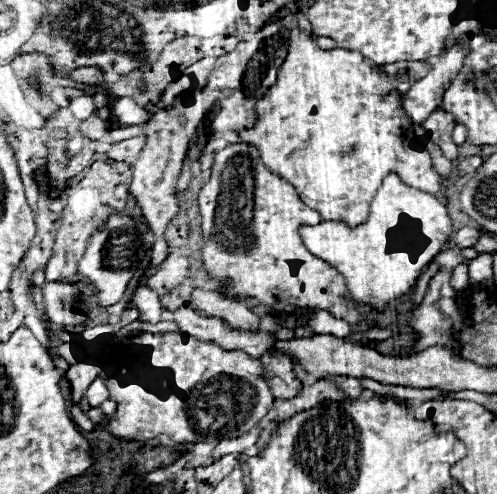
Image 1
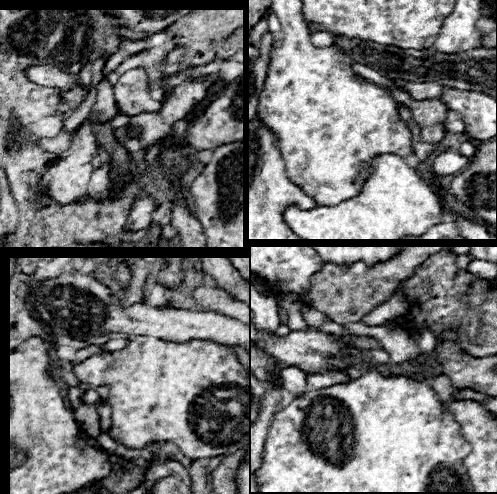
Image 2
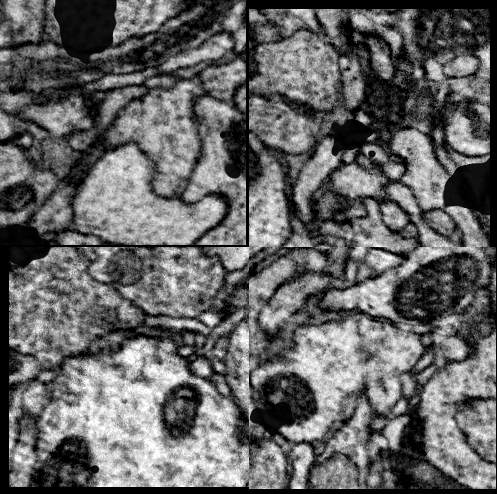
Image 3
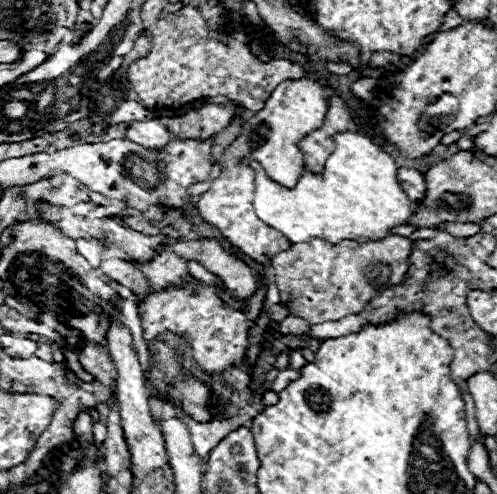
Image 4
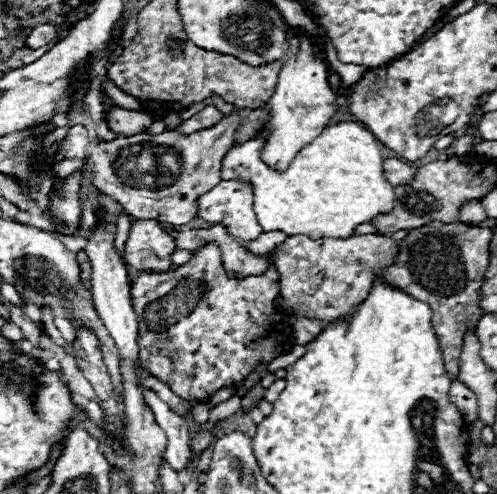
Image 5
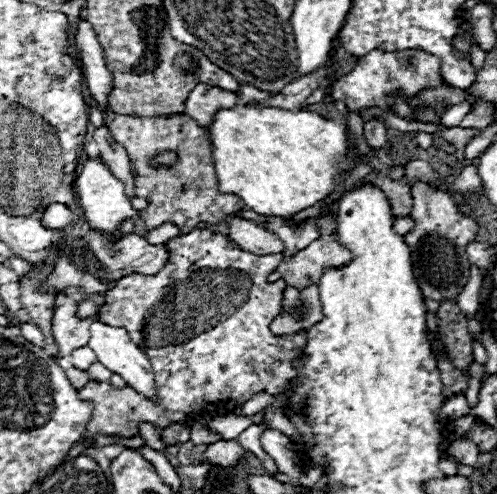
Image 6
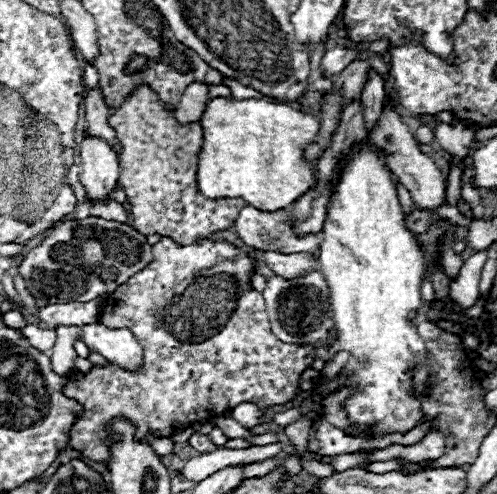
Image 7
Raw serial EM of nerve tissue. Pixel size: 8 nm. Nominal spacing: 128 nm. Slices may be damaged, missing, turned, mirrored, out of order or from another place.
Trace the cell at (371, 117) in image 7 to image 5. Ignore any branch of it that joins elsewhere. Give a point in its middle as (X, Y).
(396, 172)

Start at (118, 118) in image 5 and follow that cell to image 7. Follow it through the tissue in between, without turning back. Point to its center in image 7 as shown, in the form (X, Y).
(83, 29)

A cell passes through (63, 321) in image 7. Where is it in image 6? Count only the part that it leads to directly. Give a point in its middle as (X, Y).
(87, 310)

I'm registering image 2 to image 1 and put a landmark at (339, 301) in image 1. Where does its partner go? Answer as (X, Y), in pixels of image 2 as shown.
(341, 299)

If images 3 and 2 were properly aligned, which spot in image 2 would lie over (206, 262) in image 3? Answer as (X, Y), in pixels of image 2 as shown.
(300, 267)

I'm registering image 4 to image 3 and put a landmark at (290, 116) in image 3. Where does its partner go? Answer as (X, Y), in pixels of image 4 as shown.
(199, 108)

